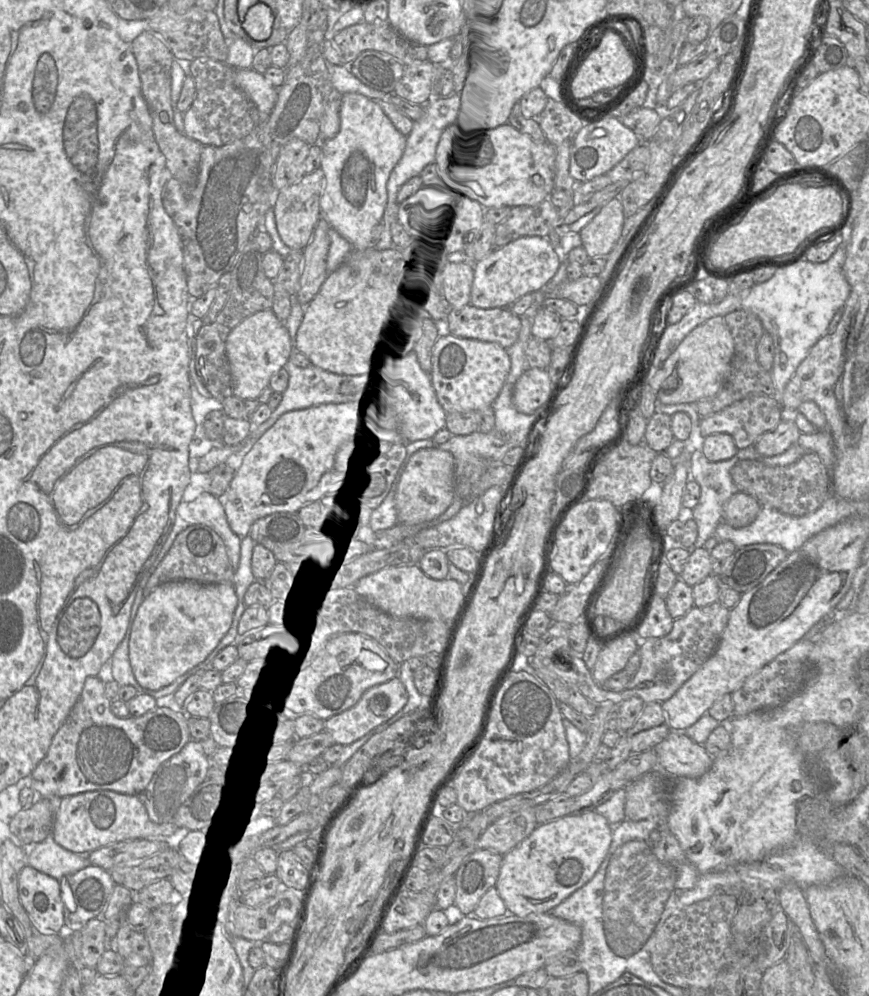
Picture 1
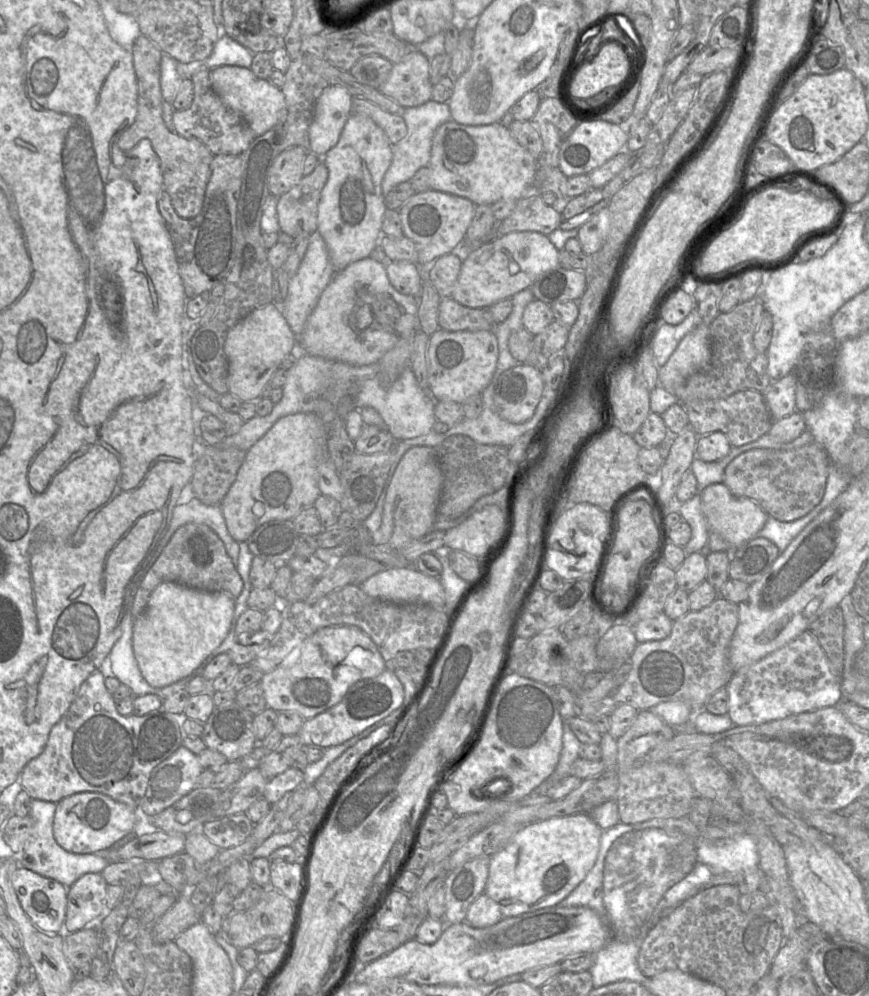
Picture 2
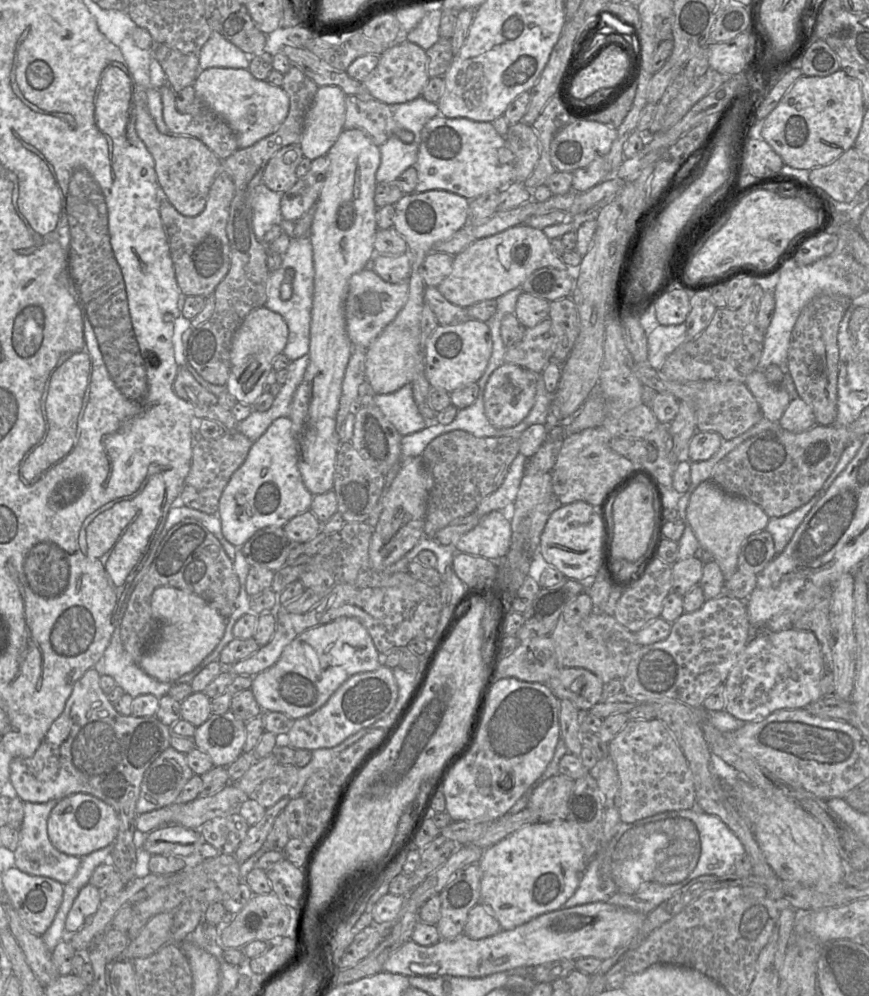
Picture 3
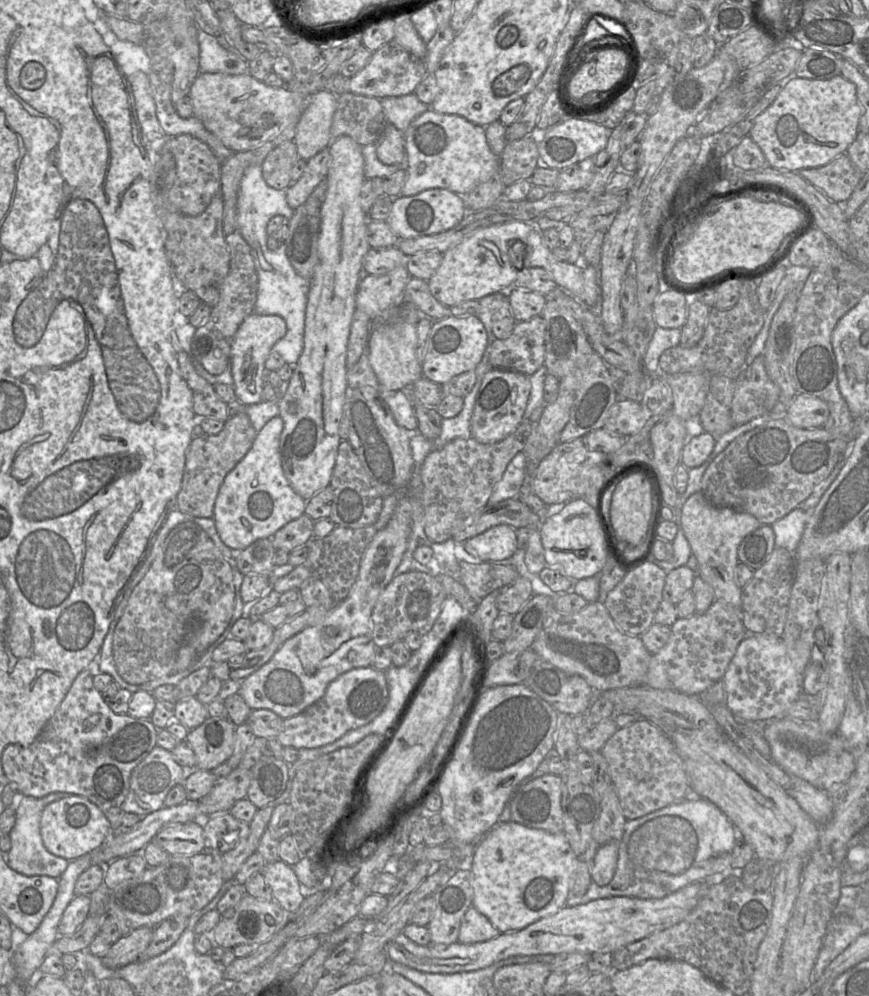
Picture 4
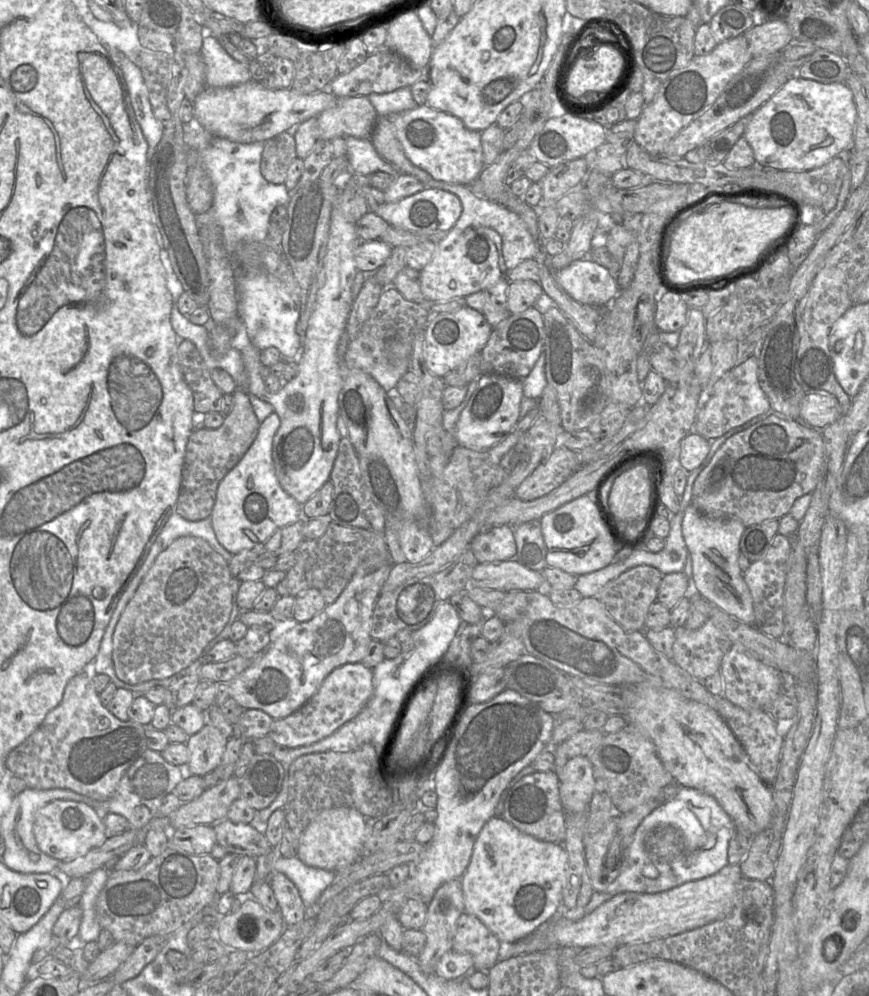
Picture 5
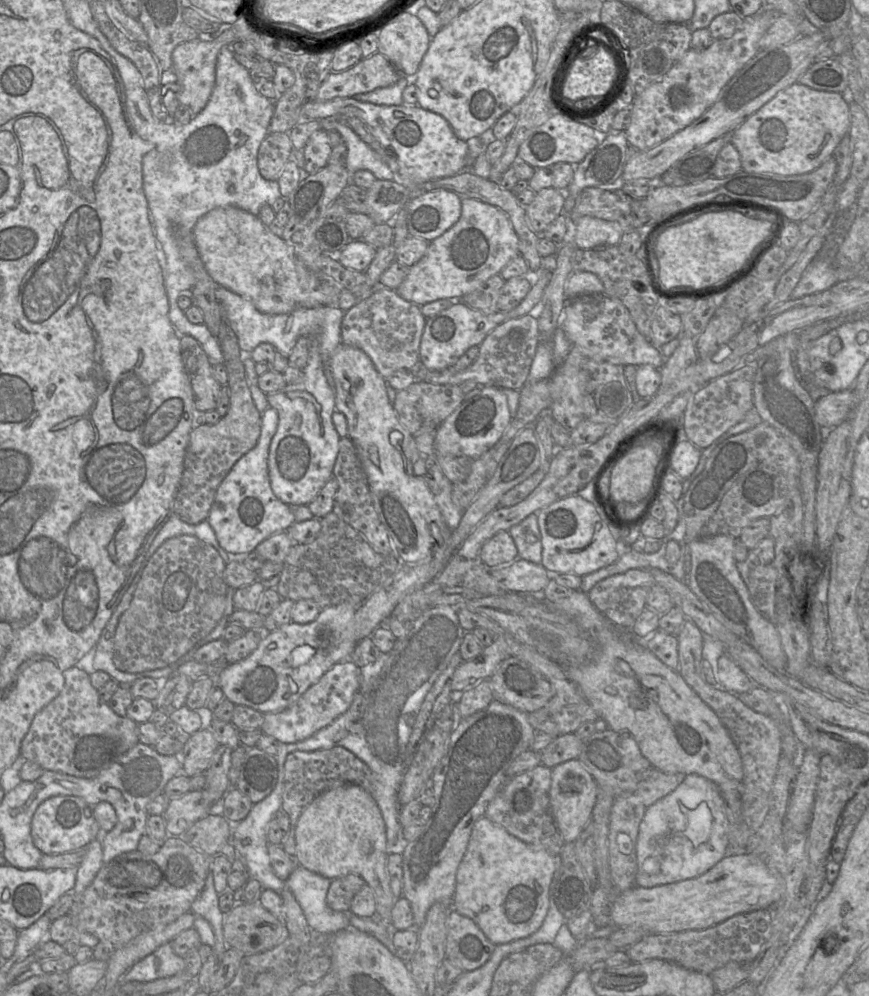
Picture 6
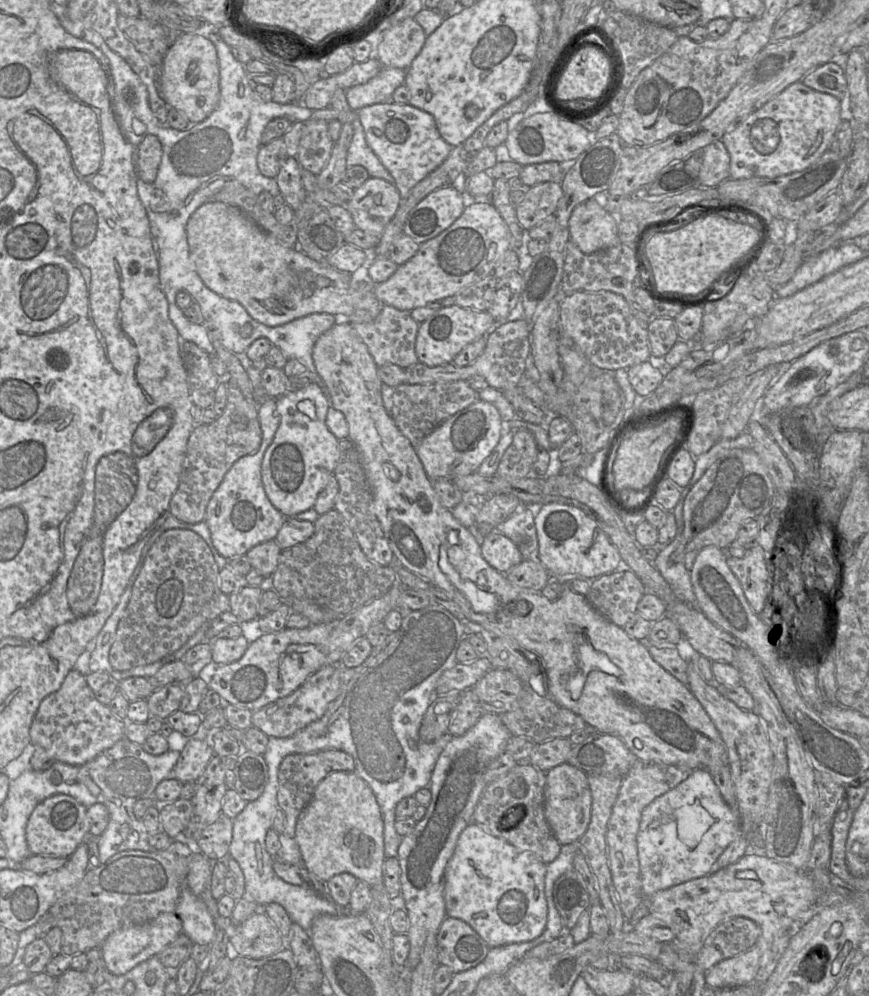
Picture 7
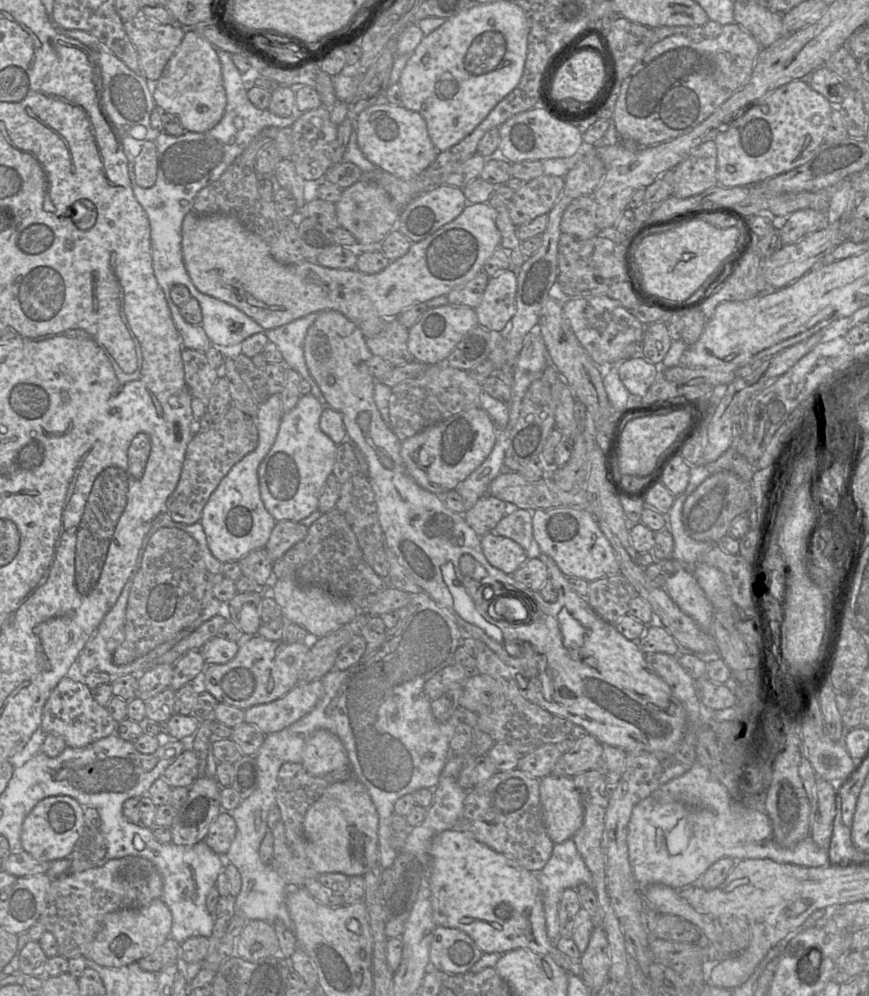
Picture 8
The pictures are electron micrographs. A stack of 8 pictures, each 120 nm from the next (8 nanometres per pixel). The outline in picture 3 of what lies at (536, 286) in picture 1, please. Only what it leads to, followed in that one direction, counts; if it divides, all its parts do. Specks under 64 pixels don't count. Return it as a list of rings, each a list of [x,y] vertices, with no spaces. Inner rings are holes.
[[[521,224],[473,242],[453,258],[452,272],[437,286],[450,303],[467,308],[485,300],[496,300],[519,288],[540,268],[567,270],[553,252],[550,239],[543,230]]]

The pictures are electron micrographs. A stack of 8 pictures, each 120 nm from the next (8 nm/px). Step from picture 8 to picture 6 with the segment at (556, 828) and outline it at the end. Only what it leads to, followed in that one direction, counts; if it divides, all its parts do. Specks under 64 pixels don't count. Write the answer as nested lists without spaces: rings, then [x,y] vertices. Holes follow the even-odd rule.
[[[578,759],[567,761],[551,769],[550,806],[556,826],[566,843],[575,842],[591,820],[597,794],[596,781]]]

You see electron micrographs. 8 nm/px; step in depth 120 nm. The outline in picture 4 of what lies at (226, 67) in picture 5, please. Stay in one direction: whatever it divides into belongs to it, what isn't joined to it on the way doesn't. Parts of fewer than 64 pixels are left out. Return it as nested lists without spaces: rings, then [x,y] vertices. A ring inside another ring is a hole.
[[[198,31],[200,49],[200,73],[224,73],[239,75],[248,73],[248,62],[239,52],[223,48],[218,41],[204,31]]]

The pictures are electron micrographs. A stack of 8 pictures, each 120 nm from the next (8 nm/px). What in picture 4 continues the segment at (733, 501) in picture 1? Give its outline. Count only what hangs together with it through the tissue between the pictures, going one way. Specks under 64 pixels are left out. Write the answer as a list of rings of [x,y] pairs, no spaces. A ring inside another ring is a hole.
[[[702,491],[693,493],[685,501],[681,511],[681,527],[698,560],[697,575],[713,588],[716,600],[740,609],[742,588],[735,581],[738,547],[745,536],[760,526],[761,523],[749,513],[713,505]]]

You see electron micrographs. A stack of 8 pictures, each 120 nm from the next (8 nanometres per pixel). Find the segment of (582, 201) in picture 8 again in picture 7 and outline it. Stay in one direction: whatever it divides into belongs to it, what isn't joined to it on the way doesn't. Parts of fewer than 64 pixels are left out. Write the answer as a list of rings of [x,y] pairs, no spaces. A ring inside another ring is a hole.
[[[590,198],[574,208],[568,222],[570,240],[585,254],[619,243],[618,218],[601,206],[600,198]]]

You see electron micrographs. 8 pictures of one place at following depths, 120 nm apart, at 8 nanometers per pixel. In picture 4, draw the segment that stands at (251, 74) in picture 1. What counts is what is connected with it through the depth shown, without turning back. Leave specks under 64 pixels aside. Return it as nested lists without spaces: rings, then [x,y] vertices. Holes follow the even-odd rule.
[[[199,73],[188,94],[193,116],[232,152],[255,149],[279,135],[293,121],[299,121],[308,98],[291,92],[286,86],[270,87],[249,73]]]

